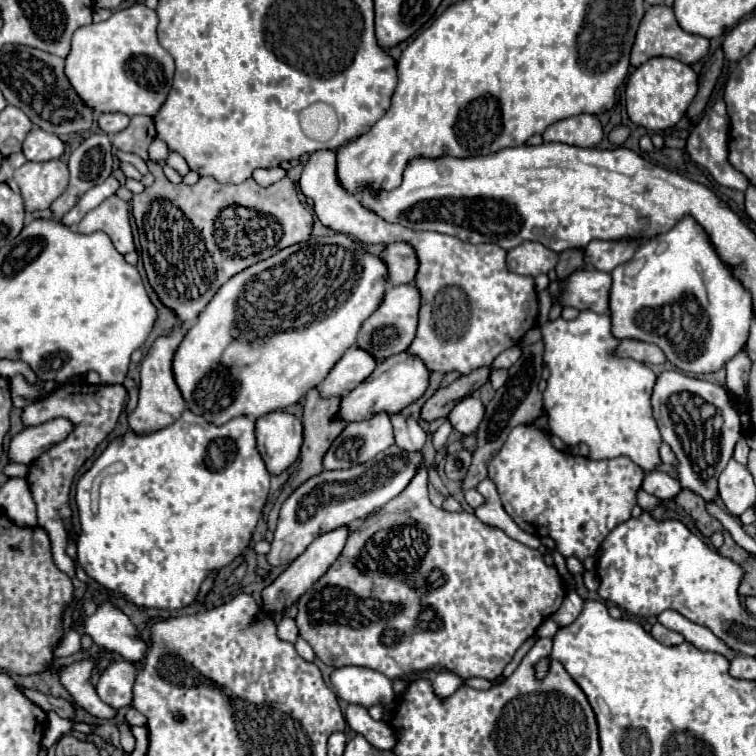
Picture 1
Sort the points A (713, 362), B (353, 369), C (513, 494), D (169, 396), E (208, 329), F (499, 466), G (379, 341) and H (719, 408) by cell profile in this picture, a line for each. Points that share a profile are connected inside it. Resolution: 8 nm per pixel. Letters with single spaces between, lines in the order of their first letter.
A
B
C F
D
E
G
H

